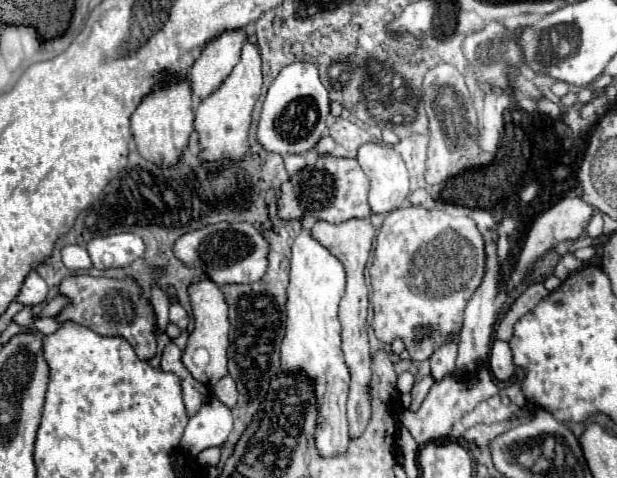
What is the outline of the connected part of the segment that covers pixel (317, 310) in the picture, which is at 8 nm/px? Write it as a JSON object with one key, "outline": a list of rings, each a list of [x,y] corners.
{"outline":[[[305,230],[295,238],[293,244],[293,256],[291,256],[291,274],[289,274],[289,286],[287,286],[285,338],[281,342],[281,370],[289,374],[303,374],[313,382],[313,390],[317,396],[317,430],[315,430],[315,448],[323,458],[345,454],[349,446],[349,434],[347,434],[347,418],[345,418],[345,402],[349,392],[349,370],[343,360],[341,352],[341,326],[337,318],[339,300],[345,292],[345,270],[343,264],[317,240],[311,238],[311,234]]]}

